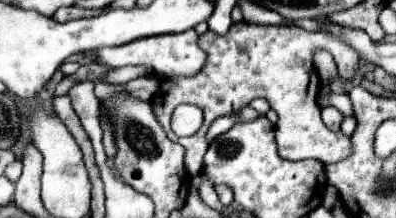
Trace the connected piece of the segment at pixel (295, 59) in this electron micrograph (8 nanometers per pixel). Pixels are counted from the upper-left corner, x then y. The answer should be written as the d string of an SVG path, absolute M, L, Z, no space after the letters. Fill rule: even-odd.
M232 24L226 36L216 36L206 32L200 36L200 48L208 54L208 60L198 76L178 76L164 80L160 90L152 96L154 114L162 124L168 138L186 148L184 166L190 176L198 176L203 169L203 158L208 150L206 132L210 124L220 118L238 112L248 106L254 98L266 98L270 108L278 112L278 148L280 156L286 160L304 160L314 158L322 164L332 164L346 160L352 154L350 136L332 132L320 118L318 90L320 80L312 64L312 54L316 48L322 48L334 56L338 74L344 80L350 80L358 72L360 56L340 38L326 32L306 32L298 26L270 26L270 24ZM178 104L194 104L202 108L204 121L200 130L190 138L178 138L170 128L170 116Z

